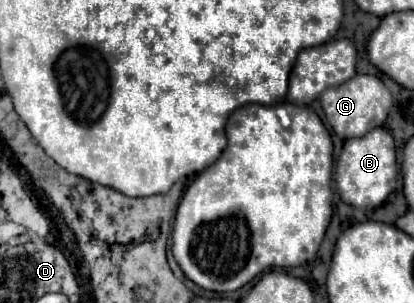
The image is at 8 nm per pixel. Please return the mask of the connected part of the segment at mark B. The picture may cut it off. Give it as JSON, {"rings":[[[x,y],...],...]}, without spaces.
{"rings":[[[375,128],[361,138],[345,140],[335,166],[335,184],[341,200],[356,208],[373,209],[383,205],[397,182],[397,154],[393,136],[385,128]]]}

